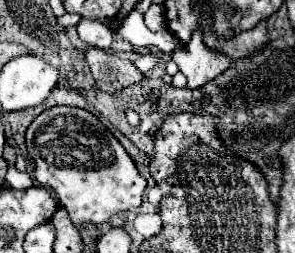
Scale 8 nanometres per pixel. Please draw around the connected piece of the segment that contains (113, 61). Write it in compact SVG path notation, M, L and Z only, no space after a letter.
M89 46L87 48L87 64L95 76L99 90L107 94L115 94L117 90L125 88L143 78L135 64L129 60L121 60L107 50L99 50Z

